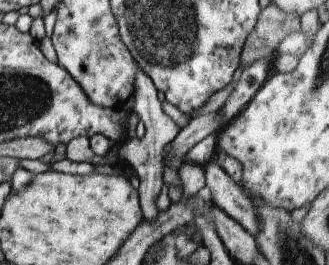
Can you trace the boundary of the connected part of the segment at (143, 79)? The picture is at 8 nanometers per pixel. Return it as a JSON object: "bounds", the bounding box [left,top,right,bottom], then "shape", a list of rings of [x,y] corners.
{"bounds":[118,68,181,222],"shape":[[[138,68],[138,72],[136,72],[134,78],[133,98],[135,100],[133,111],[136,111],[138,116],[143,119],[145,135],[142,139],[127,139],[119,145],[120,150],[118,150],[118,155],[119,159],[124,159],[130,163],[136,171],[137,175],[135,180],[138,181],[137,187],[139,189],[143,220],[154,222],[159,212],[156,206],[156,196],[158,196],[160,188],[165,184],[162,177],[164,167],[162,152],[166,144],[170,144],[176,138],[181,128],[170,116],[164,113],[164,110],[162,110],[162,102],[158,99],[158,89],[154,86],[152,79],[140,68]]]}

